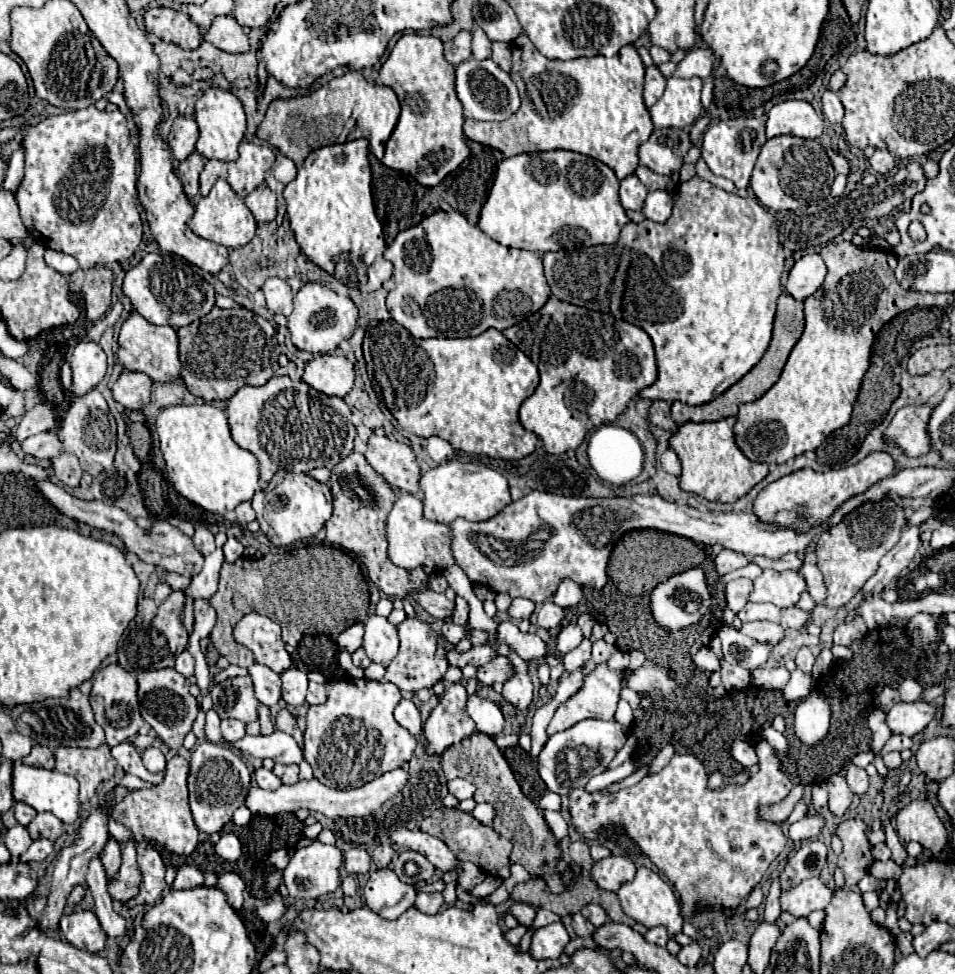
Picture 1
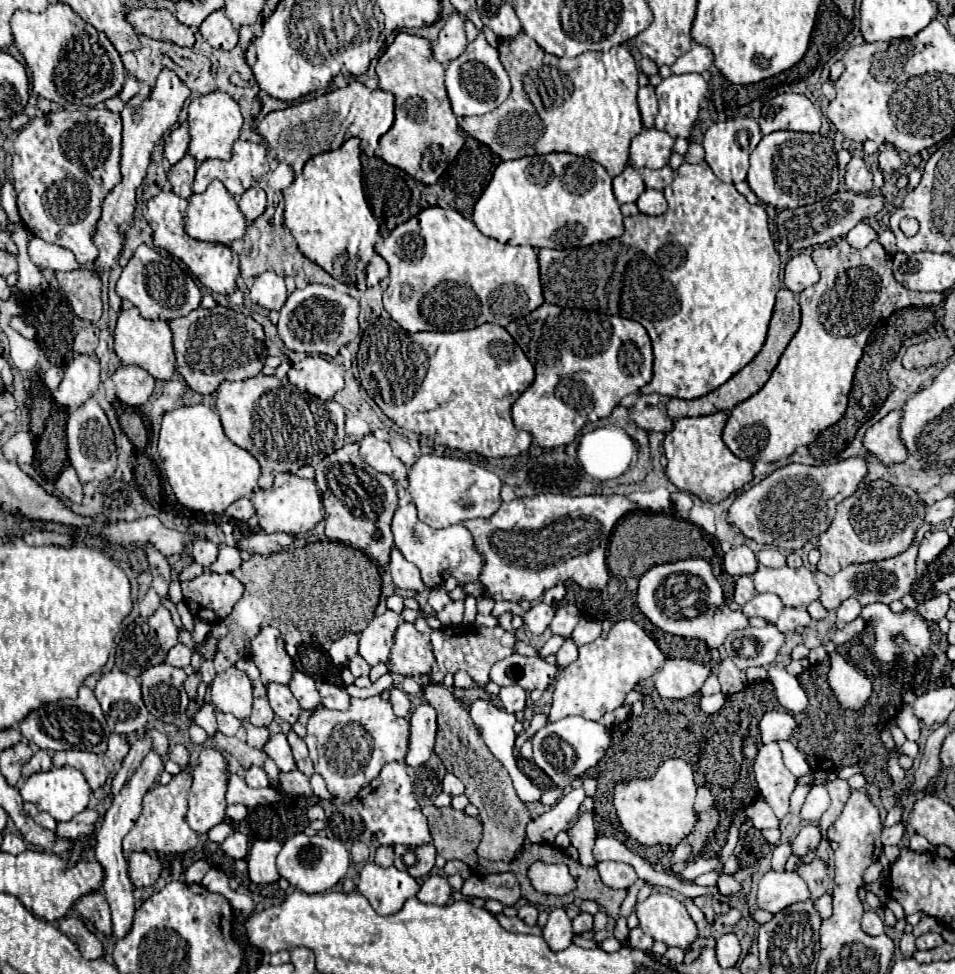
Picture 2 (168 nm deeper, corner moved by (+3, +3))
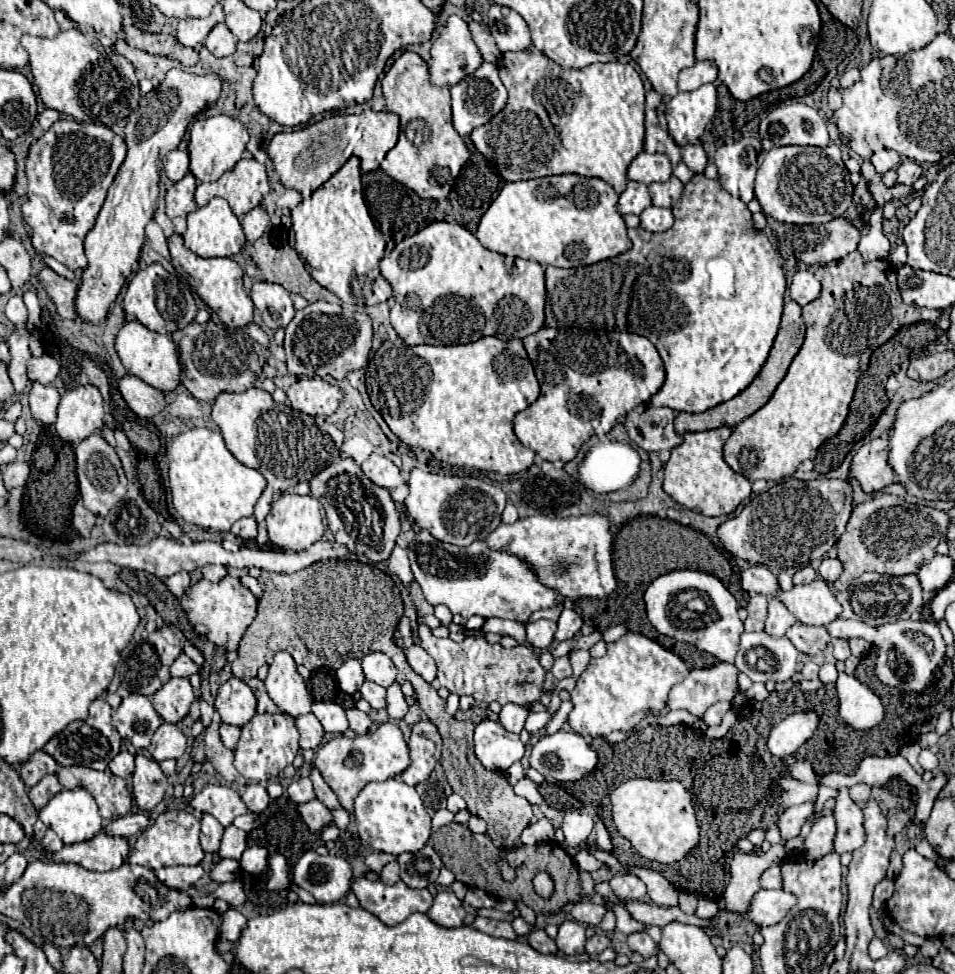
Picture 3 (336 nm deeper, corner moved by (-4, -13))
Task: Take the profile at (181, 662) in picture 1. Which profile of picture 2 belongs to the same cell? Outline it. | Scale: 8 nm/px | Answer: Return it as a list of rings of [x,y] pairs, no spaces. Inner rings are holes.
[[[179,642],[169,650],[165,662],[171,666],[177,666],[177,668],[185,668],[191,664],[191,650]]]

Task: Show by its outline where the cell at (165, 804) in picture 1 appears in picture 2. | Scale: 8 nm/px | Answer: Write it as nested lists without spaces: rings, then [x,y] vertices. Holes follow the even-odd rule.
[[[185,746],[171,748],[171,760],[183,766],[183,770],[173,776],[173,780],[165,786],[155,786],[147,792],[143,798],[143,812],[137,818],[131,832],[123,838],[123,852],[163,852],[163,854],[179,854],[187,852],[197,846],[197,832],[189,828],[185,816],[187,816],[187,798],[191,790],[191,776],[185,774],[185,766],[189,762],[189,752]]]

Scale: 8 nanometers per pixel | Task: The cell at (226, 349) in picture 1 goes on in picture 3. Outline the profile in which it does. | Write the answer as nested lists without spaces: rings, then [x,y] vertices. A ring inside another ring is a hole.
[[[210,320],[206,324],[192,322],[184,330],[176,330],[172,338],[178,344],[180,352],[180,380],[196,400],[214,402],[222,392],[244,392],[248,388],[254,388],[258,376],[262,374],[258,354],[254,352],[252,340],[244,330],[230,330]]]

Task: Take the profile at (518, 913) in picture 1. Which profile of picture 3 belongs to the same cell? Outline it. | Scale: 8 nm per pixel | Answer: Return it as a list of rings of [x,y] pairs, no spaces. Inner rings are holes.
[[[538,928],[532,930],[532,932],[526,936],[526,940],[528,940],[528,944],[530,944],[534,950],[538,950],[538,952],[542,952],[542,954],[546,954],[546,952],[548,952],[548,954],[556,954],[556,952],[558,952],[554,940],[548,938],[544,930],[538,930]]]

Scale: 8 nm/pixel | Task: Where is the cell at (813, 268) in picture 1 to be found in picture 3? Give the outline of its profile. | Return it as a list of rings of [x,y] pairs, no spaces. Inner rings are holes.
[[[798,270],[790,284],[790,298],[800,306],[810,304],[820,296],[820,282],[810,270]]]

